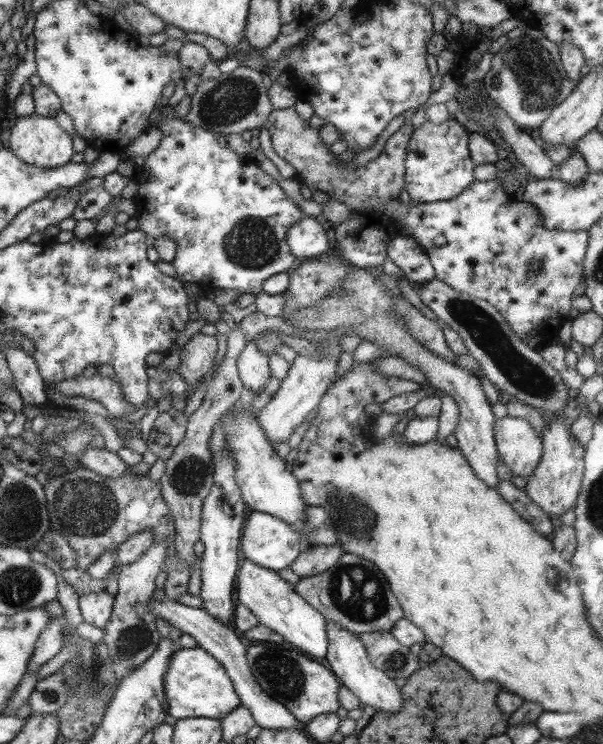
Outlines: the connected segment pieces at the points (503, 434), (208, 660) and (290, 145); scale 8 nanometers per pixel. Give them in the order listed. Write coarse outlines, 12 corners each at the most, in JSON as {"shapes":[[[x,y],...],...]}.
{"shapes":[[[525,419],[495,421],[500,462],[527,480],[542,437]],[[175,647],[164,684],[176,721],[221,720],[241,705],[221,663]],[[294,107],[264,124],[299,184],[350,212],[403,195],[406,122],[347,169]]]}

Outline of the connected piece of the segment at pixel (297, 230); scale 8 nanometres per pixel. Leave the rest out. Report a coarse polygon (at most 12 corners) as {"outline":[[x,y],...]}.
{"outline":[[311,217],[291,226],[286,242],[297,259],[323,256],[327,238]]}

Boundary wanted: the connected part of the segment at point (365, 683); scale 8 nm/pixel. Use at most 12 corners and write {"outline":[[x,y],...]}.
{"outline":[[327,622],[325,660],[365,707],[397,713],[402,691],[359,634]]}

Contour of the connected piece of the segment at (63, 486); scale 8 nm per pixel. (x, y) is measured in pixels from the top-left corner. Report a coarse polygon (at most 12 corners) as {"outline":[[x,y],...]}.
{"outline":[[75,467],[45,484],[76,568],[139,531],[168,544],[164,596],[187,592],[157,481]]}

